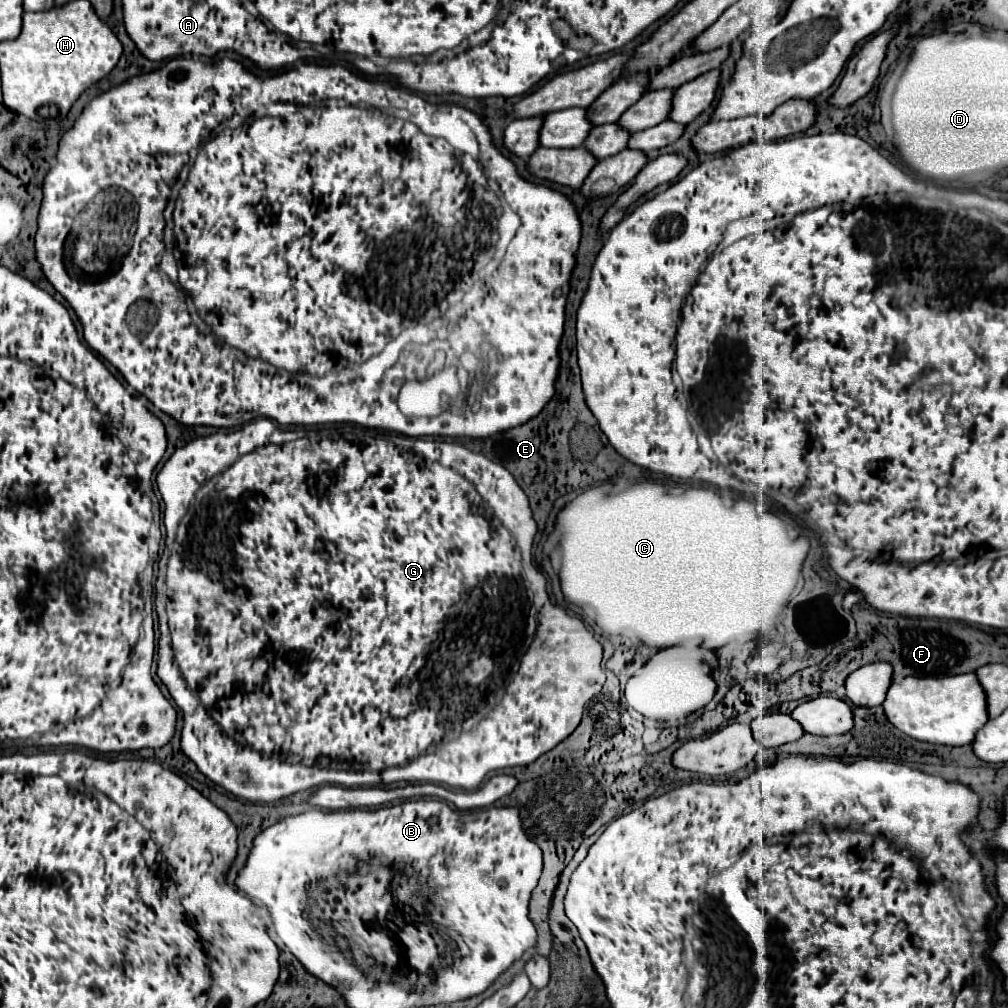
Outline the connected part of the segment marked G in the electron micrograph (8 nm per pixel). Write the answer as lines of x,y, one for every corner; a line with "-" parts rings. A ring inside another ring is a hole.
259,417
259,418
256,418
256,419
254,419
254,420
252,420
252,421
250,421
250,422
248,422
248,423
246,423
246,424
244,424
244,425
242,425
242,427
239,427
239,428
238,428
238,429
236,429
236,431
232,431
232,433
222,433
222,431
216,431
216,433
212,433
212,435
202,435
202,437
196,437
196,439
192,439
192,441
188,441
188,443
186,443
186,445
184,445
184,447
180,447
180,449
176,449
176,451
174,451
174,455
172,455
172,457
170,457
170,459
168,459
168,461
166,461
166,463
164,463
164,467
162,467
162,469
160,469
160,473
158,473
158,477
156,477
156,481
158,481
158,489
160,489
160,495
162,495
162,501
164,501
164,525
166,525
166,533
167,533
167,537
166,537
166,541
165,541
165,543
166,543
166,545
167,545
167,546
171,546
171,545
172,545
172,544
174,544
174,543
175,543
175,541
176,541
176,547
174,547
174,551
172,551
172,553
170,553
170,559
168,559
168,573
166,573
166,585
168,585
168,603
166,603
166,605
155,605
155,610
156,610
156,612
157,612
157,615
158,615
158,621
159,621
159,622
162,622
162,623
160,623
160,624
164,624
164,625
160,625
160,631
161,631
161,636
160,636
160,647
158,647
158,653
160,653
160,659
158,659
158,677
160,677
160,681
162,681
162,683
164,683
164,685
166,685
166,687
168,687
168,691
170,691
170,695
172,695
172,699
174,699
174,703
176,703
176,705
178,705
178,707
180,707
180,709
182,709
182,713
184,713
184,729
182,729
182,751
184,751
184,753
186,753
186,755
188,755
188,757
190,757
190,759
192,759
192,761
194,761
194,763
196,763
196,767
198,767
198,769
200,769
200,771
202,771
202,773
204,773
204,775
206,775
206,777
210,777
210,779
212,779
212,781
214,781
214,783
216,783
216,785
220,785
220,787
224,787
224,789
226,789
226,791
228,791
228,793
232,793
232,795
236,795
236,797
242,797
242,799
248,799
248,801
254,801
254,803
272,803
272,801
278,801
278,799
284,799
284,797
288,797
288,795
292,795
292,793
296,793
296,791
306,791
306,789
312,789
312,787
318,787
318,785
326,785
326,783
332,783
332,785
344,785
344,787
376,787
376,785
390,785
390,783
400,783
400,781
404,781
404,783
438,783
438,785
450,785
450,787
456,787
456,789
468,789
468,791
470,791
470,789
476,789
476,787
478,787
478,785
480,785
480,781
482,781
482,779
484,779
484,777
486,777
486,773
490,773
490,771
496,771
496,769
504,769
504,767
516,767
516,765
528,765
528,763
532,763
532,761
536,761
536,759
538,759
538,757
540,757
540,755
544,755
544,753
548,753
548,751
550,751
550,749
554,749
554,747
556,747
556,745
558,745
558,743
560,743
560,741
564,741
564,739
566,739
566,737
568,737
568,735
570,735
570,733
572,733
572,731
574,731
574,729
576,729
576,727
578,727
578,723
580,723
580,719
582,719
582,713
584,713
584,705
586,705
586,701
588,701
588,699
590,699
590,697
594,697
594,695
596,695
596,693
600,693
600,691
602,691
602,685
604,685
604,681
606,681
606,675
604,675
604,679
602,679
602,667
600,667
600,663
602,663
602,645
600,645
600,643
598,643
598,641
596,641
596,639
594,639
594,635
592,635
592,633
590,633
590,631
588,631
588,629
586,629
586,627
584,627
584,623
582,623
582,621
580,621
580,619
576,619
576,617
570,617
570,615
568,615
568,613
566,613
566,611
564,611
564,609
560,609
560,607
556,607
556,605
552,605
552,603
550,603
550,601
548,601
548,593
546,593
546,577
544,577
544,575
542,575
542,573
540,573
540,571
538,571
538,569
536,569
536,567
534,567
534,563
532,563
532,543
534,543
534,535
536,535
536,531
538,531
538,525
536,525
536,521
534,521
534,517
532,517
532,509
530,509
530,503
528,503
528,497
526,497
526,493
524,493
524,491
522,491
522,489
520,489
520,485
518,485
518,483
516,483
516,479
514,479
514,477
512,477
512,475
510,475
510,473
508,473
508,471
506,471
506,469
504,469
504,467
502,467
502,465
498,465
498,463
494,463
494,461
490,461
490,459
486,459
486,457
484,457
484,455
482,455
482,453
474,453
474,451
470,451
470,449
466,449
466,447
464,447
464,445
456,445
456,443
446,443
446,441
422,441
422,439
416,439
416,441
414,441
414,439
412,439
412,437
402,437
402,435
394,435
394,433
382,433
382,431
380,431
380,429
370,429
370,427
360,427
360,425
354,425
354,423
342,423
342,425
318,425
318,427
312,427
312,429
310,429
310,431
304,431
304,435
303,435
303,434
302,434
302,433
298,433
298,432
296,432
296,431
286,431
286,430
282,430
282,429
280,429
280,428
279,428
279,427
278,427
278,426
277,426
277,425
274,425
274,423
272,423
272,420
271,420
271,419
268,419
268,418
266,418
266,417
-
434,449
436,449
436,451
438,451
438,455
436,455
436,457
438,457
438,461
442,461
442,465
440,465
440,463
438,463
438,461
430,461
430,459
432,459
432,457
434,457
-
522,561
524,561
524,569
526,569
526,575
528,575
528,581
530,581
530,589
532,589
532,593
534,593
534,603
532,603
532,601
530,601
530,599
528,599
528,593
526,593
526,599
524,599
524,585
526,585
526,583
524,583
524,573
522,573
-
174,655
176,655
176,663
178,663
178,665
176,665
176,667
180,667
180,671
182,671
182,673
180,673
180,675
174,675
-
484,709
492,709
492,711
490,711
490,713
488,713
488,717
486,717
486,719
482,719
482,713
484,713
-
338,769
370,769
370,771
348,771
348,775
328,775
328,771
336,771
336,773
340,773
340,771
338,771

